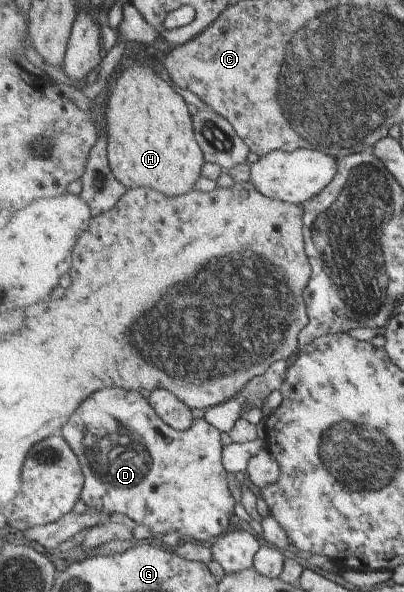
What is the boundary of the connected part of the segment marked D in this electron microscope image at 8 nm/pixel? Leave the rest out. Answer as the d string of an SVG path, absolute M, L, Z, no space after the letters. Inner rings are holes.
M100 389L96 391L94 395L90 395L80 407L78 411L72 415L72 419L68 421L68 425L64 427L64 437L66 441L70 443L72 449L74 449L80 463L82 463L84 475L86 481L84 484L83 494L81 495L82 501L89 508L97 511L106 511L106 513L121 513L126 515L138 525L146 525L153 531L154 540L160 535L170 532L178 532L185 540L194 540L198 542L204 542L211 544L215 538L220 538L220 535L224 535L226 531L232 529L230 525L230 514L234 514L234 497L228 489L228 471L224 467L223 463L223 445L220 440L220 429L214 427L210 421L206 421L206 418L196 418L190 429L186 431L176 431L173 427L170 427L156 413L156 409L152 407L149 398L144 397L142 393L138 391L126 391L126 389Z

